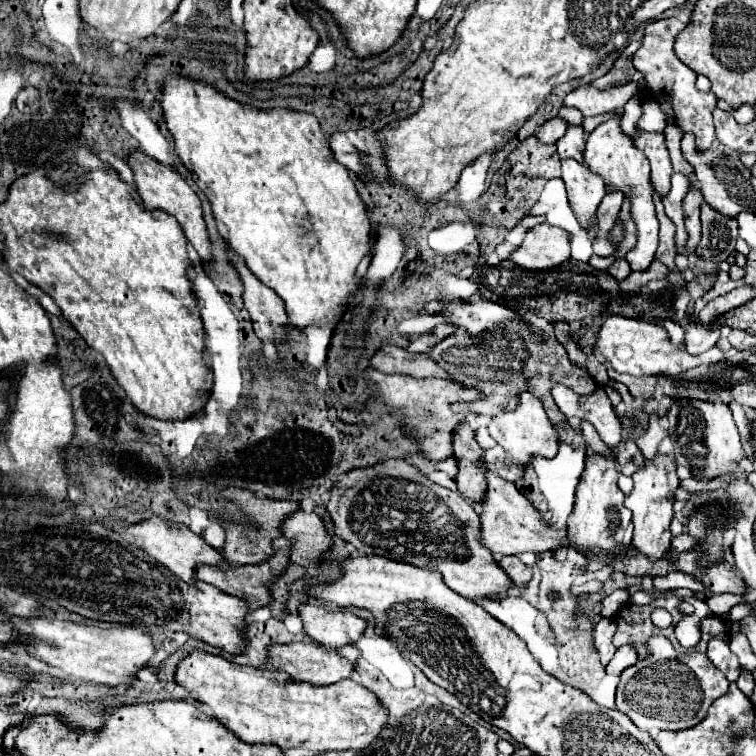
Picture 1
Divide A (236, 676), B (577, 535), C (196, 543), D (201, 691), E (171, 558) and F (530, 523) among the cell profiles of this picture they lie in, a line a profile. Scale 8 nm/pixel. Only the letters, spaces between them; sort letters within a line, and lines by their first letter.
A D
B
C E
F

